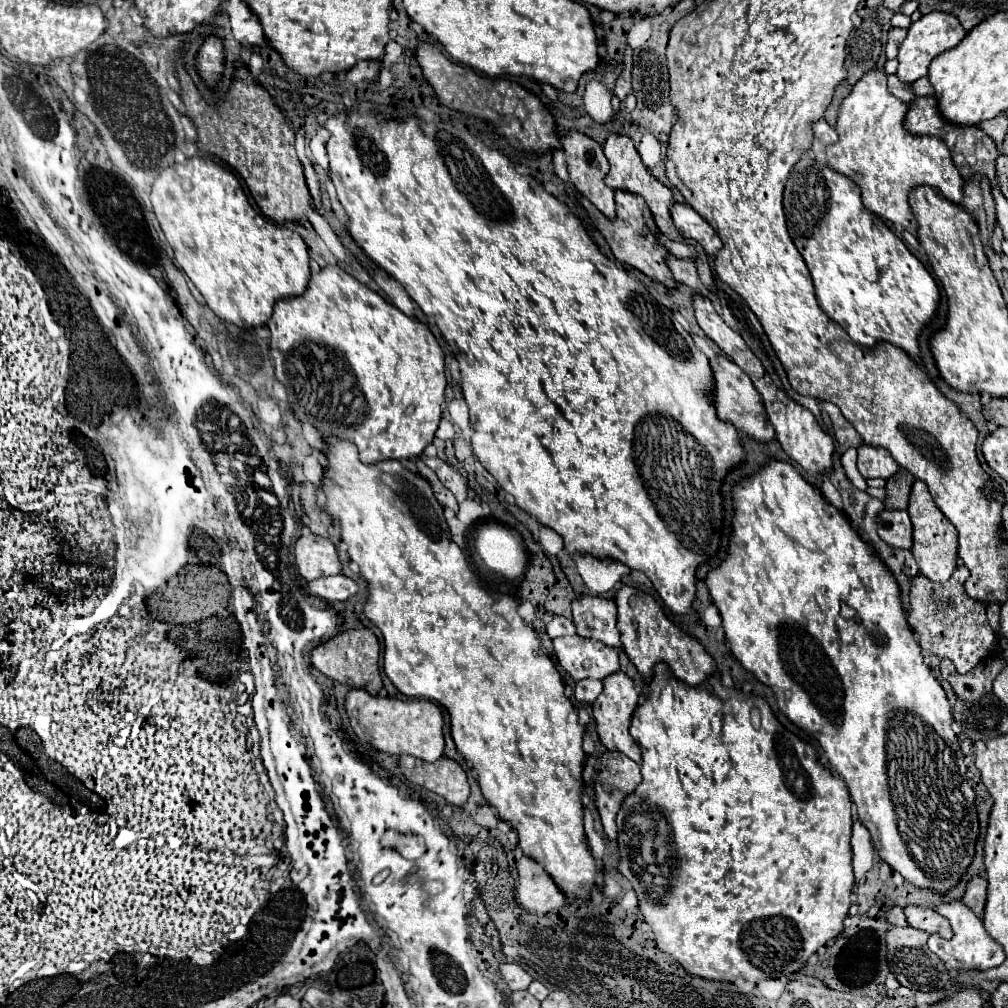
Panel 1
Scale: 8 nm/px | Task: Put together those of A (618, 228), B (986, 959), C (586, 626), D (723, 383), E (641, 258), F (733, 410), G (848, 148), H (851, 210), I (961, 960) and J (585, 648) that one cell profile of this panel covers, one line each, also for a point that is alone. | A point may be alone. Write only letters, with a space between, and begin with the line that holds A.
A E
B I
C
D F
G
H
J

